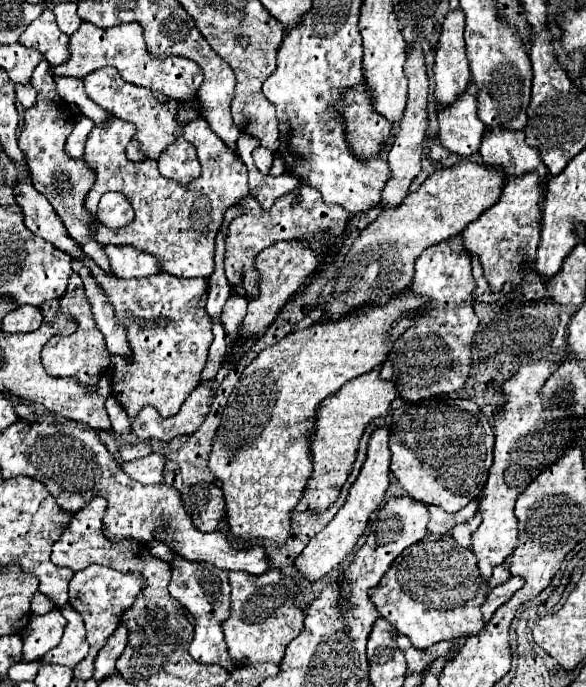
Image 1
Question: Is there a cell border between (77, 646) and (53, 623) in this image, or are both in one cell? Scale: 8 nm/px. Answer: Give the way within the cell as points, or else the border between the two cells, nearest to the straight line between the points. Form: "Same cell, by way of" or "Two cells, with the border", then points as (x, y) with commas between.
Two cells, with the border (40, 661), (44, 655), (48, 654), (48, 651), (57, 647), (62, 640), (68, 620), (62, 615), (60, 610)

